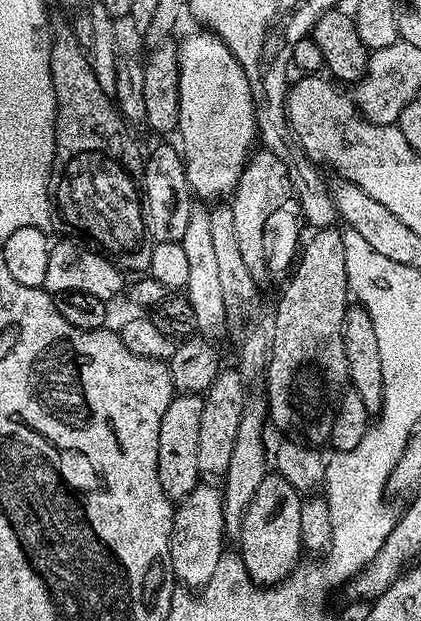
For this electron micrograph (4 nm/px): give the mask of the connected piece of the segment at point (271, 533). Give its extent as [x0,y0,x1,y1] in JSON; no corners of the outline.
[238,473,302,587]

